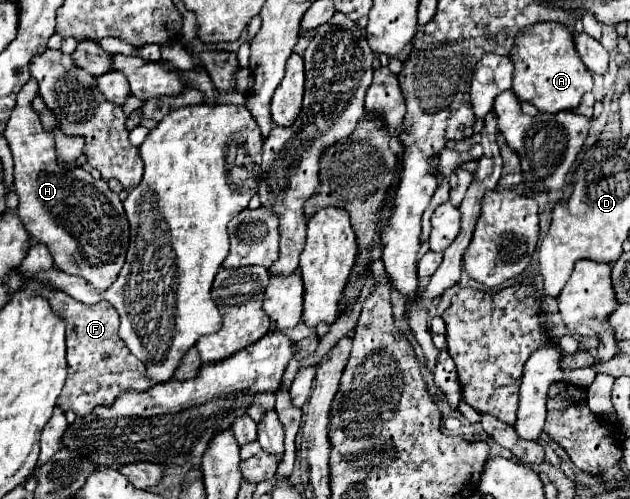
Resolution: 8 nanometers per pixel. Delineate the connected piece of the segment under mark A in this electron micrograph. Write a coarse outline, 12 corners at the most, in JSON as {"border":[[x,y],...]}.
{"border":[[563,24],[523,30],[513,92],[539,112],[573,110],[593,88]]}

